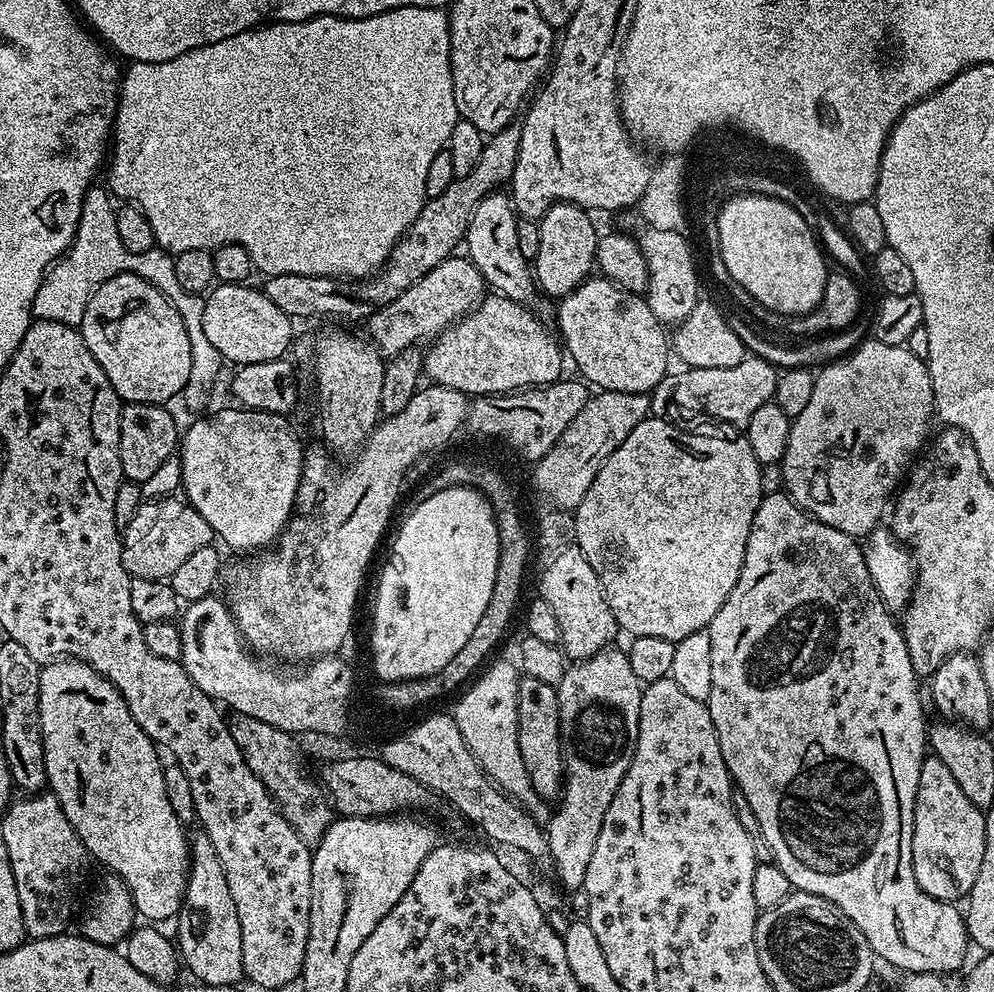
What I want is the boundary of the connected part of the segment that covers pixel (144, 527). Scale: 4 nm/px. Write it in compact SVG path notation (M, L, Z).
M179 495L162 496L159 500L144 500L140 505L138 514L130 518L130 522L122 530L120 549L122 550L122 566L126 574L133 580L163 580L171 581L174 570L194 554L194 550L202 550L213 543L214 533L210 522L194 510L194 506L189 500L181 498Z

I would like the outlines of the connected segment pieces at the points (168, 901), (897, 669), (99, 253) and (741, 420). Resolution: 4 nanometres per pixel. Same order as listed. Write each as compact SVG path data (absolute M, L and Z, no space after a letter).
M61 658L45 664L40 669L38 682L38 714L40 715L40 729L42 730L42 746L44 747L44 765L48 775L47 787L56 795L66 818L70 818L70 826L78 834L78 838L86 846L89 857L108 867L109 873L119 876L127 886L133 898L135 911L145 916L145 921L160 922L156 920L171 921L179 913L184 903L184 889L188 886L188 865L190 863L190 840L186 835L185 825L174 814L174 806L170 806L170 798L166 798L166 782L164 781L165 765L160 764L161 753L157 745L152 743L150 737L140 729L138 722L130 714L122 694L118 694L116 687L105 676L98 674L84 660Z
M783 491L769 492L761 499L758 510L754 514L754 522L750 526L750 538L746 542L746 558L742 562L742 574L738 574L738 582L734 586L734 590L730 590L730 598L726 598L722 610L718 610L718 614L714 614L714 618L709 622L706 629L710 634L710 658L712 659L714 677L714 682L710 682L710 694L706 703L710 710L710 718L714 722L714 730L718 734L718 746L722 750L722 758L726 762L728 773L732 775L739 795L740 792L744 795L744 800L748 803L748 808L752 811L752 816L756 819L757 826L760 827L761 837L759 836L759 839L762 844L762 839L764 839L765 846L772 851L771 859L782 870L782 874L786 874L786 878L790 878L793 889L806 894L818 894L818 898L826 898L831 904L838 906L838 910L842 910L842 914L846 914L846 918L850 918L850 922L854 922L854 926L858 926L858 930L862 930L862 934L866 934L866 942L870 942L873 957L880 959L881 956L886 963L893 964L896 968L901 968L901 973L943 972L945 974L956 974L959 973L960 967L962 967L961 969L965 967L964 959L968 956L968 948L970 949L968 926L965 917L962 915L961 909L960 912L956 909L959 907L955 903L939 900L938 898L930 898L930 894L926 894L922 890L922 886L918 886L912 869L914 802L916 801L916 791L918 790L918 774L926 755L926 723L924 724L924 708L920 705L920 688L916 685L918 677L914 666L910 662L910 650L906 650L904 633L897 617L895 620L891 615L895 616L878 594L878 590L870 578L870 570L866 570L866 558L864 557L861 541L850 534L842 534L842 530L834 530L834 526L826 526L822 522L818 522L814 517L800 509Z
M406 6L370 18L353 20L341 16L315 16L298 22L269 22L259 28L246 30L242 34L222 38L222 42L214 42L210 46L178 54L178 58L170 58L166 62L132 62L127 67L122 72L116 115L112 121L110 159L106 164L108 188L114 195L121 196L124 202L134 202L135 207L139 208L142 214L146 214L146 222L150 222L150 230L154 230L156 247L142 254L126 250L126 246L122 246L122 238L118 238L115 219L111 215L96 216L96 200L106 199L107 190L99 186L89 188L88 193L84 195L82 214L72 245L44 275L44 281L38 286L38 294L34 294L32 315L36 320L62 322L71 328L79 329L82 314L86 314L86 306L96 293L96 287L102 282L110 282L110 278L127 272L150 282L150 286L157 288L171 302L174 310L178 310L182 326L186 326L186 338L190 338L190 378L186 378L186 386L180 392L178 404L189 412L189 417L199 418L209 411L208 403L212 400L216 379L219 378L220 371L226 367L226 361L210 343L206 329L202 327L205 297L190 290L182 290L182 285L178 283L178 274L174 270L176 257L173 254L203 248L215 250L227 244L237 244L242 246L242 250L246 250L246 254L250 254L253 269L257 273L264 272L265 277L298 274L368 278L379 272L396 245L390 244L390 204L424 204L425 200L429 199L426 194L426 173L430 170L430 162L434 162L434 158L438 158L438 154L447 149L450 134L460 119L458 106L454 102L448 12L443 8Z
M753 354L745 355L744 360L738 362L738 366L726 366L725 368L685 367L680 371L684 372L673 371L664 376L662 382L658 382L658 386L652 389L650 393L651 415L661 418L667 417L669 415L668 404L677 404L678 407L685 408L688 412L701 412L702 415L713 416L714 419L721 420L724 424L747 426L750 418L754 415L754 410L758 410L758 406L769 403L776 395L777 366Z

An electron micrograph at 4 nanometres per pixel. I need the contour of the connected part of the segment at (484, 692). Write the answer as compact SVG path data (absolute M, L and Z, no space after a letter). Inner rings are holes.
M495 660L459 693L461 696L456 704L454 719L458 730L462 730L466 746L470 746L485 774L496 783L497 788L521 804L537 824L544 826L550 815L549 805L532 789L530 774L526 774L526 762L522 762L522 750L518 750L518 686L522 676L513 661L512 665L508 660Z

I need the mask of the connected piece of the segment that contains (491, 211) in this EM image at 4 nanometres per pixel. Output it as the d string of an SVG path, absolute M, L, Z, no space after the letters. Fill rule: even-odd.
M503 191L491 192L474 210L468 223L468 232L463 243L468 244L467 259L480 271L485 285L493 293L517 300L527 305L532 295L537 295L538 285L533 265L522 258L522 250L518 250L518 217L509 197ZM504 195L504 196L503 196Z

